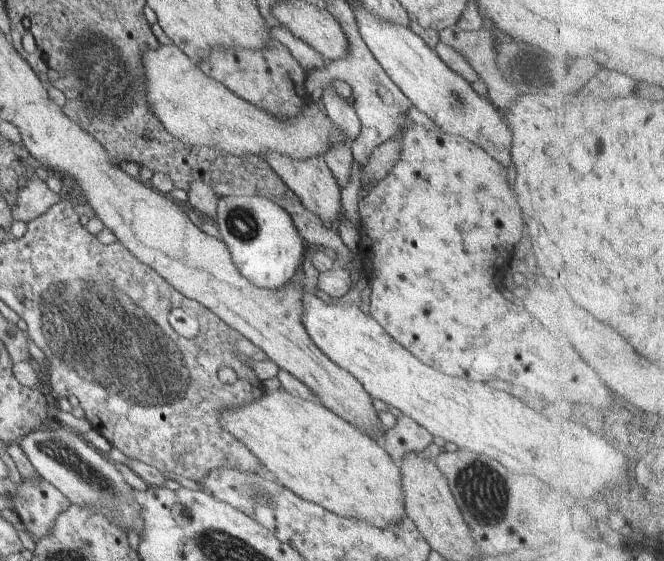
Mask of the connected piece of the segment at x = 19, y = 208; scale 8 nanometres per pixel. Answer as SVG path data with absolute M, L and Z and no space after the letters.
M30 173L17 193L15 204L11 206L12 219L28 223L45 214L62 198L62 195L50 190L46 182L40 180L34 173Z

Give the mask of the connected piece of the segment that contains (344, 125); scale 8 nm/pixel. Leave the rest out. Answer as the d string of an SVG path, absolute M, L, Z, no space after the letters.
M332 83L323 91L320 100L324 103L326 115L345 135L346 143L352 143L360 135L361 130L361 123L355 108L348 105L347 100L335 92Z

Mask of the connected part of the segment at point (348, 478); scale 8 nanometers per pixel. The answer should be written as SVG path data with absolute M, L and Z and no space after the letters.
M280 387L272 392L266 391L254 403L224 410L219 416L219 422L223 430L232 434L257 457L266 472L282 484L286 491L322 506L330 513L359 519L380 529L394 527L406 516L399 464L393 461L384 445L351 426L322 404L287 394Z

